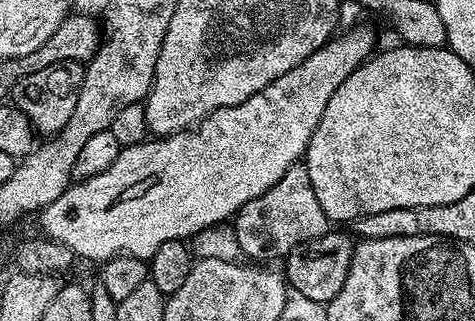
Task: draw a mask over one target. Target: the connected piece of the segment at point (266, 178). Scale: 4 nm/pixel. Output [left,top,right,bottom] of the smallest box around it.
[39,28,374,262]

